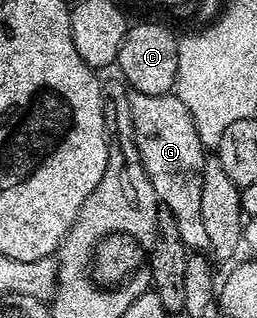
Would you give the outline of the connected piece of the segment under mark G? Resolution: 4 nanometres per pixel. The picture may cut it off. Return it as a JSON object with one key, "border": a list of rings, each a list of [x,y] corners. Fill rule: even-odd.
{"border":[[[130,92],[127,97],[127,116],[133,125],[133,141],[137,144],[141,162],[151,179],[151,187],[155,187],[157,200],[169,208],[171,215],[175,215],[175,227],[179,227],[179,239],[183,239],[186,250],[208,250],[207,231],[203,227],[201,217],[203,167],[207,160],[207,150],[205,144],[199,139],[199,131],[195,131],[191,111],[187,111],[187,107],[183,107],[183,103],[173,93],[143,95]]]}

